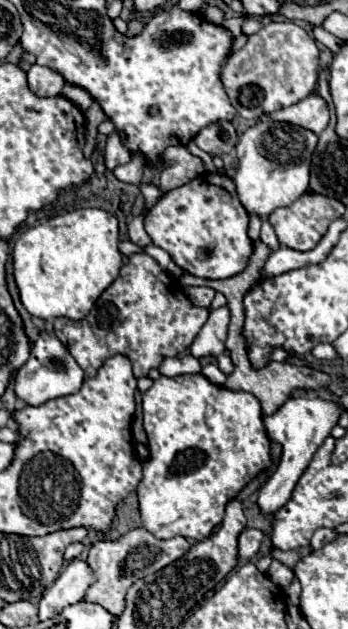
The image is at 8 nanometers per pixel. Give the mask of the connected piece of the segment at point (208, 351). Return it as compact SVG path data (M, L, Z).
M224 305L220 309L212 309L208 321L196 335L190 351L194 357L214 357L218 363L218 369L224 375L230 375L234 365L230 357L226 355L226 333L228 333L228 323L230 323L230 309Z

